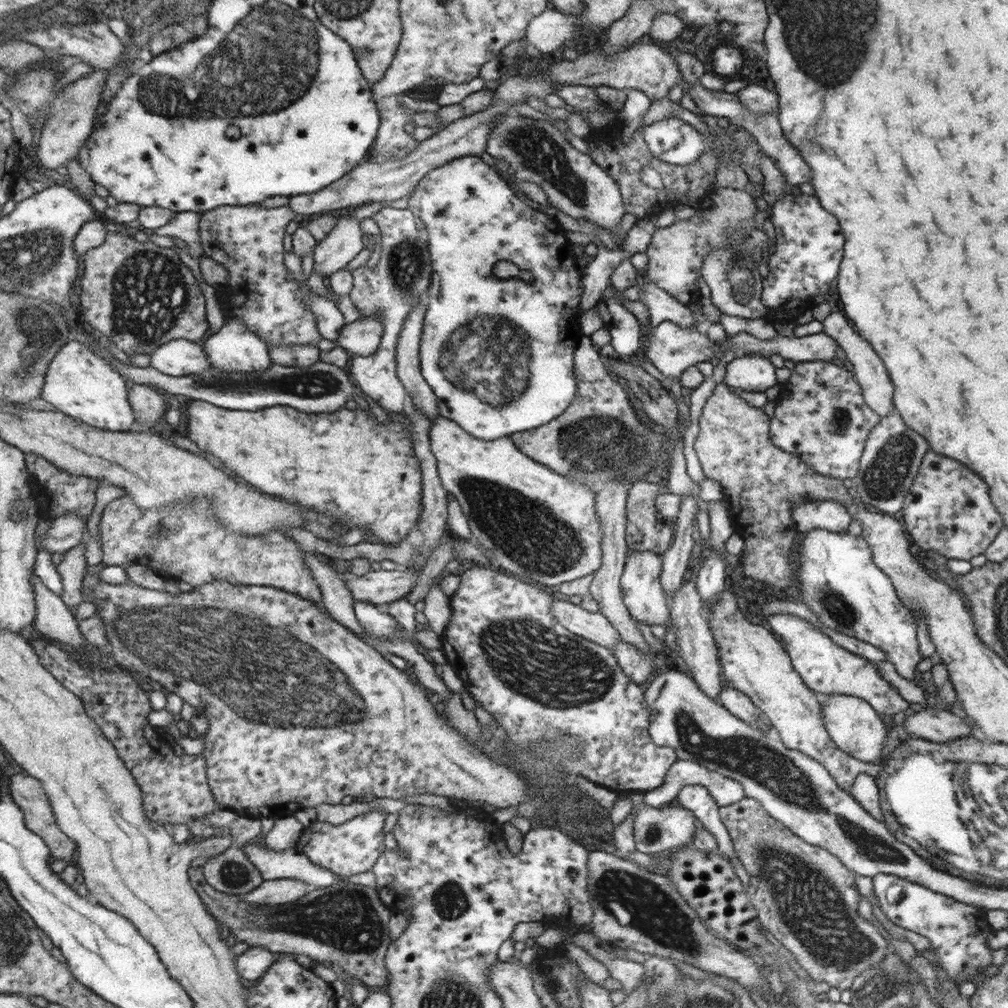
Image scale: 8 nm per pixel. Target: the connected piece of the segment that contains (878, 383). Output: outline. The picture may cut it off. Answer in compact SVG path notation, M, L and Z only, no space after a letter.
M834 312L823 321L823 333L830 336L837 345L842 347L840 353L842 356L847 357L854 367L856 380L858 380L858 384L860 384L862 392L864 392L866 404L883 418L890 411L896 410L893 403L894 385L890 382L890 376L886 372L880 356L872 350L872 346L856 332L853 326L850 326L850 323L844 315Z

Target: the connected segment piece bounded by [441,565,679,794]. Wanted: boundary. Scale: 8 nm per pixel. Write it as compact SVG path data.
M477 565L464 573L460 573L460 588L458 588L456 595L450 599L450 606L452 606L450 623L448 623L446 630L444 630L441 639L441 650L444 652L447 663L453 667L458 678L462 680L466 692L471 697L469 700L479 702L486 712L494 716L495 721L506 731L507 738L515 741L515 744L518 744L519 748L537 746L543 740L553 742L553 740L559 740L563 736L575 736L583 744L583 751L581 752L583 755L578 761L574 758L574 762L572 763L564 761L563 772L572 774L574 777L581 774L590 782L603 787L606 786L606 788L617 794L644 794L646 792L652 792L654 788L663 786L667 776L666 770L674 766L678 762L679 757L675 749L661 747L651 739L651 736L648 736L648 730L646 728L648 728L648 720L651 720L651 710L648 710L648 706L646 706L647 702L644 702L645 694L642 694L642 688L638 688L636 683L622 672L622 668L618 666L614 652L611 652L608 648L604 648L603 645L596 644L595 641L586 640L584 637L578 636L570 632L567 628L564 628L564 625L561 625L555 619L555 615L552 612L551 606L554 601L554 597L547 594L543 590L543 587L532 583L521 582L517 576L502 574L495 566Z

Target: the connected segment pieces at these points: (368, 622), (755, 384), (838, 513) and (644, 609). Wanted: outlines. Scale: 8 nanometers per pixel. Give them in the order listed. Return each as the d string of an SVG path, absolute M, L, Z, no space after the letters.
M351 602L351 607L355 610L360 628L364 634L374 638L374 642L379 642L379 636L394 636L396 622L388 614L382 614L376 605L369 602Z
M737 356L728 364L724 379L726 385L746 392L764 392L776 384L776 368L769 358Z
M833 500L800 503L792 513L800 532L824 529L841 533L848 530L852 519L848 509Z
M652 551L629 552L621 574L620 590L626 608L633 618L653 624L666 625L669 620L669 605L666 590L662 586L662 556Z

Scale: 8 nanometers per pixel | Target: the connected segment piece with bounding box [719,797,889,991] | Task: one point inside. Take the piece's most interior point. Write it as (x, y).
(806, 898)

